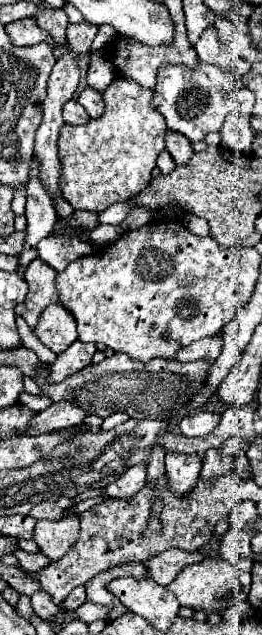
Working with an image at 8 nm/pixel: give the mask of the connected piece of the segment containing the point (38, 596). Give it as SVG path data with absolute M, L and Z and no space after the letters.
M37 591L33 597L31 597L31 607L33 607L33 611L41 617L41 619L51 619L57 611L59 611L59 607L49 599L49 595L47 593L43 593L43 591Z

